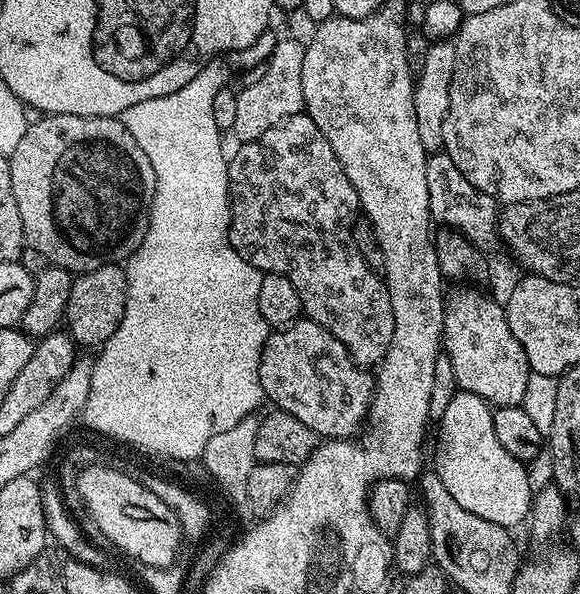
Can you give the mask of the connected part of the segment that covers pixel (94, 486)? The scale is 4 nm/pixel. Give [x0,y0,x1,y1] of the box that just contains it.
[78,465,184,567]

